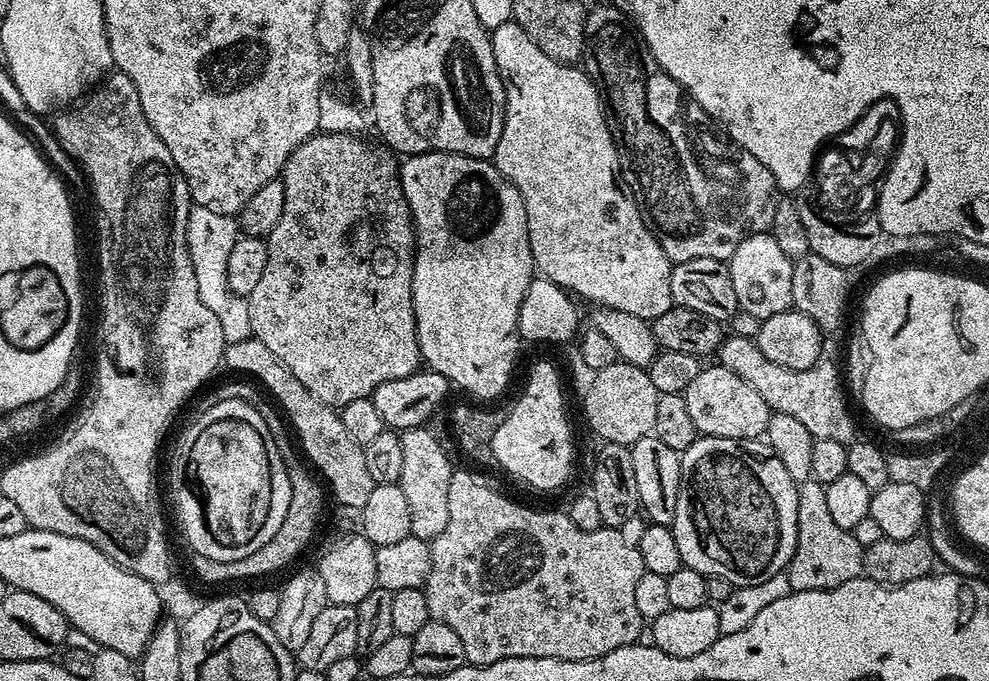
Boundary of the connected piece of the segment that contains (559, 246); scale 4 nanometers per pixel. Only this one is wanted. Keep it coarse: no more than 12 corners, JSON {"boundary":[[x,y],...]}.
{"boundary":[[513,19],[496,169],[535,271],[649,322],[673,263],[595,82]]}

